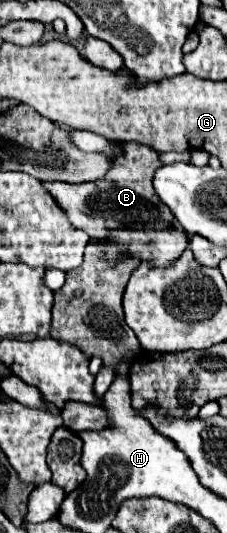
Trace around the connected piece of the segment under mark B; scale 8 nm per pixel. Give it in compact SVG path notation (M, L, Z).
M132 141L124 145L124 153L122 157L112 157L112 171L100 181L80 185L44 183L52 197L60 201L60 207L64 207L74 227L100 241L108 239L108 231L112 229L170 229L176 223L174 213L160 201L152 187L154 173L162 165L158 151Z

